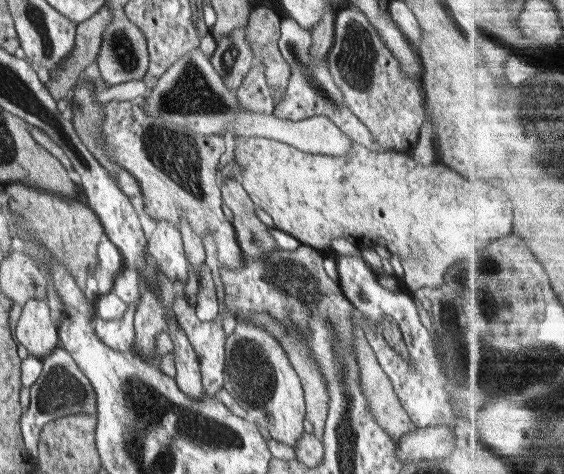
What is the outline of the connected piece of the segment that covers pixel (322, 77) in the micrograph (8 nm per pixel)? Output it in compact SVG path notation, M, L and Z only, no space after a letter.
M285 17L280 24L281 36L277 40L278 48L282 53L283 59L290 65L290 80L288 80L287 90L284 100L274 105L273 115L282 120L292 120L297 123L298 120L305 120L313 116L326 116L334 122L334 125L346 133L348 138L352 138L356 144L366 147L370 152L380 150L378 141L374 139L374 135L348 108L344 94L340 92L340 88L334 84L330 70L328 70L328 62L325 59L322 64L316 64L310 56L310 45L312 45L311 31L302 28L294 18Z

